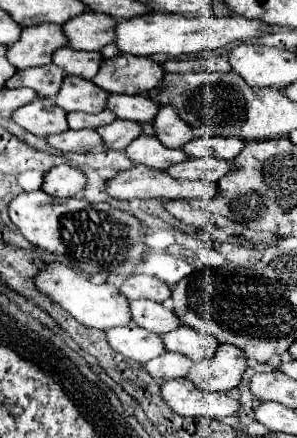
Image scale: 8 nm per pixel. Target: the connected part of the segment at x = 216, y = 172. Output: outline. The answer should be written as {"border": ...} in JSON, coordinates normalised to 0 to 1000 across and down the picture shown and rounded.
{"border":[[[643,361],[609,374],[576,379],[562,393],[582,406],[630,406],[630,411],[690,411],[731,416],[785,384],[785,370],[744,361]]]}

